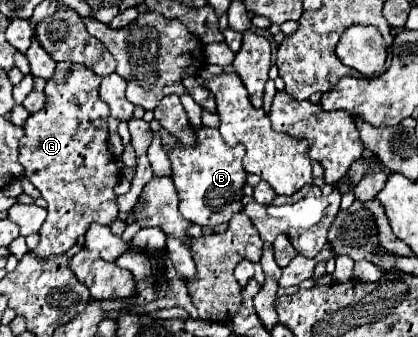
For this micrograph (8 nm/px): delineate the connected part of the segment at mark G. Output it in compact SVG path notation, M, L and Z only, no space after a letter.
M57 63L55 75L45 85L45 107L25 121L19 163L25 167L25 177L49 203L49 215L39 229L39 245L33 249L39 259L65 253L91 223L109 225L119 215L113 193L119 167L107 145L109 107L99 99L99 83L101 77L81 63Z

